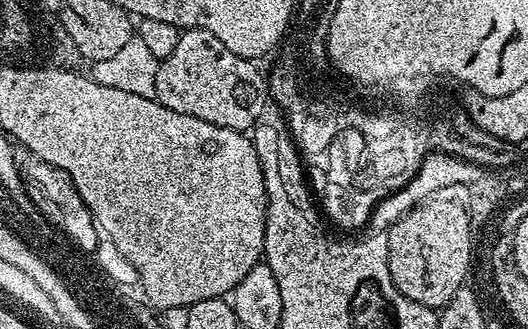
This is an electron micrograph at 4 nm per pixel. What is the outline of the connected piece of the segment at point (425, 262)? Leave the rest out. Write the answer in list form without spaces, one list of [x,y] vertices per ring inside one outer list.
[[[433,196],[416,205],[408,214],[404,214],[392,224],[391,230],[387,232],[388,267],[394,284],[410,300],[433,308],[447,306],[448,301],[469,281],[472,266],[468,258],[467,228],[472,218],[458,203],[444,197],[448,196]]]

